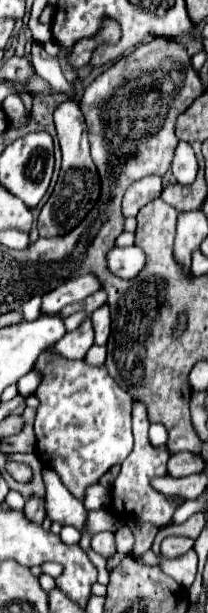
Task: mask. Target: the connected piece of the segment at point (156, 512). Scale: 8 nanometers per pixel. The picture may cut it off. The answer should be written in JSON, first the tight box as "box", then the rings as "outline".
{"box":[112,402,176,528],"outline":[[[134,402],[134,408],[132,408],[132,428],[134,428],[134,450],[130,452],[130,456],[122,462],[122,472],[120,476],[116,478],[114,482],[114,488],[112,488],[112,508],[114,512],[118,512],[122,518],[128,518],[128,516],[136,516],[144,522],[152,522],[154,526],[158,528],[164,528],[172,522],[172,514],[176,510],[174,504],[168,502],[168,498],[160,492],[156,492],[152,486],[150,486],[150,478],[154,476],[162,476],[166,474],[166,462],[168,462],[168,450],[166,446],[160,446],[160,448],[154,448],[150,442],[148,442],[148,414],[146,414],[146,408],[144,404],[140,402]]]}

